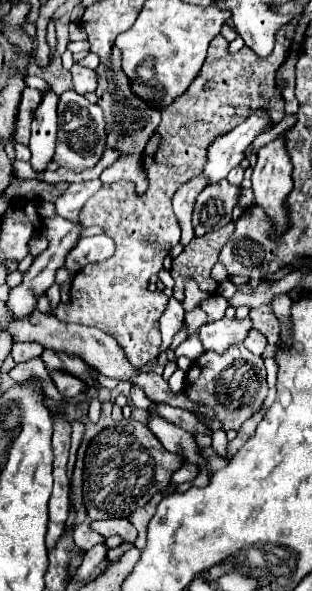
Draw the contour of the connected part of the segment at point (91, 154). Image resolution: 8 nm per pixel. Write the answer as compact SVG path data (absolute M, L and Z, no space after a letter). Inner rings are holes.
M66 91L58 101L58 141L54 161L70 171L92 169L106 149L106 125L98 105L92 105L76 91Z

